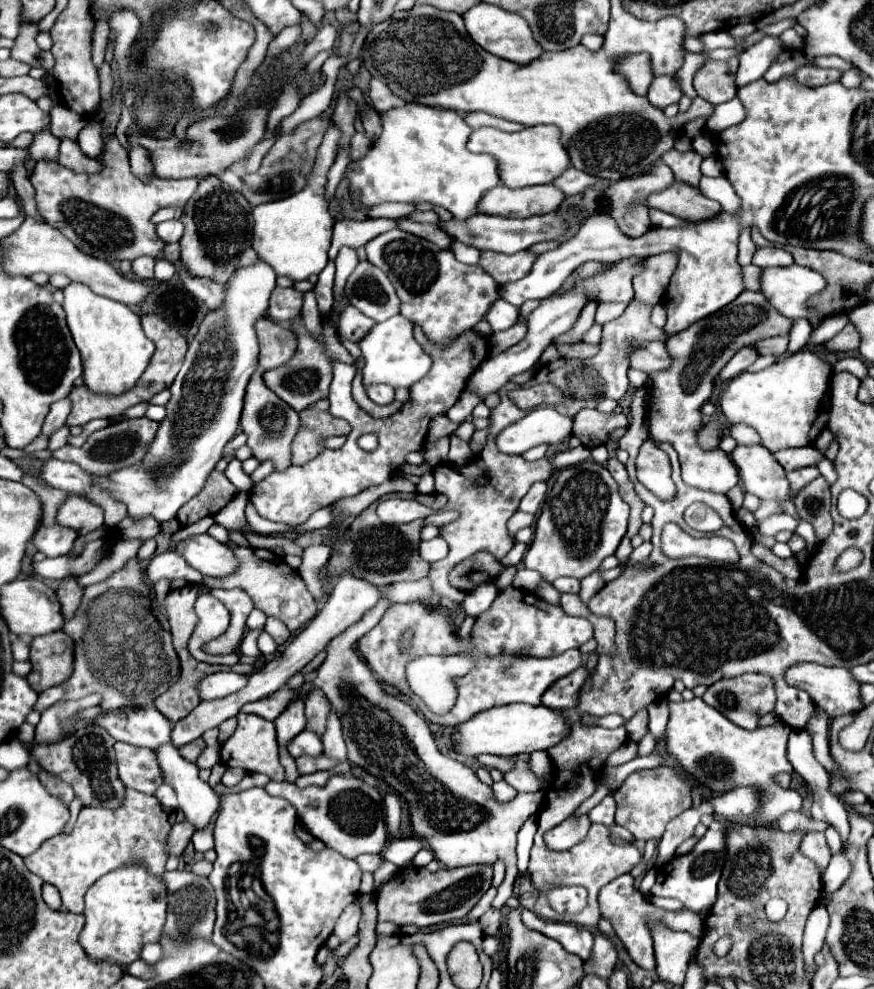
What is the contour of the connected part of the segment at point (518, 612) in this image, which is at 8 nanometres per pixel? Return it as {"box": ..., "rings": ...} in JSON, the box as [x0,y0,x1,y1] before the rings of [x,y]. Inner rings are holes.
{"box":[473,587,593,657],"rings":[[[507,587],[499,591],[493,605],[481,613],[473,625],[473,655],[495,655],[499,651],[531,655],[531,657],[555,657],[567,649],[577,649],[581,643],[593,637],[593,625],[583,617],[565,615],[561,607],[541,601],[529,591]]]}

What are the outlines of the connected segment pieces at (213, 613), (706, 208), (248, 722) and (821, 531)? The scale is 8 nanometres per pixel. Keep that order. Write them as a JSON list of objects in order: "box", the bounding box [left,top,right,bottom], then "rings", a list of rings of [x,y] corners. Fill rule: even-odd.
[{"box":[189,591,238,666],"rings":[[[205,591],[195,601],[195,613],[199,617],[199,623],[197,623],[197,627],[195,627],[195,631],[189,639],[189,653],[197,661],[209,664],[233,666],[238,663],[234,662],[235,653],[211,655],[211,653],[203,651],[203,645],[207,641],[213,641],[213,639],[221,637],[227,631],[229,611],[225,609],[225,605],[221,601],[217,601],[209,591]]]},{"box":[645,179,721,221],"rings":[[[677,179],[673,185],[669,185],[669,189],[651,193],[645,205],[649,205],[649,209],[661,209],[675,217],[681,217],[685,221],[703,221],[721,211],[721,205],[717,205],[717,201],[707,199],[697,187],[685,185]]]},{"box":[221,713,283,781],"rings":[[[239,713],[237,731],[221,745],[221,763],[227,767],[241,767],[249,773],[265,773],[273,781],[283,781],[283,767],[279,763],[279,747],[275,739],[275,725],[257,715]]]},{"box":[795,477,833,539],"rings":[[[817,477],[811,481],[807,487],[803,487],[797,497],[795,497],[795,507],[799,517],[809,521],[815,527],[815,535],[825,539],[831,529],[833,529],[833,519],[831,519],[831,493],[829,485],[823,477]]]}]

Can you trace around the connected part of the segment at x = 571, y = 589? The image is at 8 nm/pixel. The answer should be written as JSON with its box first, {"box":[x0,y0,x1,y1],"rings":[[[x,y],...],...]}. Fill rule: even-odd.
{"box":[553,577,579,593],"rings":[[[561,577],[553,581],[553,587],[559,593],[579,593],[579,579],[569,579],[569,577]]]}

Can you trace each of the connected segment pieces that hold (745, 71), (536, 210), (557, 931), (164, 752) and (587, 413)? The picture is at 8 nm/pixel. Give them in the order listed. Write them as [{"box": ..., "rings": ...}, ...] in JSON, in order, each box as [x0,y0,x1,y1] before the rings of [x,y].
[{"box":[735,37,783,89],"rings":[[[765,37],[751,49],[743,51],[739,55],[739,69],[735,75],[737,89],[741,89],[757,79],[763,79],[765,71],[769,69],[769,65],[777,59],[777,55],[781,51],[783,51],[783,43],[779,41],[779,37]]]},{"box":[479,185,565,219],"rings":[[[497,185],[489,189],[485,197],[481,197],[479,213],[523,219],[523,217],[553,213],[563,199],[565,195],[553,185],[535,185],[523,189],[509,189],[505,185]]]},{"box":[522,909,593,961],"rings":[[[523,909],[522,920],[529,929],[541,931],[543,935],[559,941],[569,953],[579,955],[583,961],[589,961],[593,949],[593,933],[581,925],[545,921],[530,910]]]},{"box":[155,745,219,829],"rings":[[[161,745],[161,749],[155,749],[155,755],[157,755],[157,765],[161,767],[163,773],[163,783],[175,789],[179,799],[179,809],[185,813],[185,819],[193,823],[197,829],[205,829],[219,807],[219,797],[205,781],[199,779],[199,767],[191,761],[185,761],[173,745]]]},{"box":[573,409,627,445],"rings":[[[581,409],[575,415],[573,435],[579,437],[583,445],[603,445],[611,429],[625,425],[627,417],[623,413],[601,413],[597,409]]]}]

